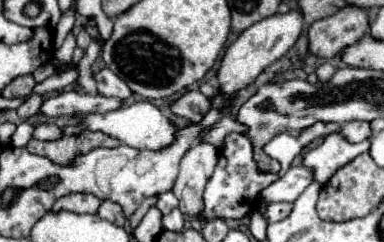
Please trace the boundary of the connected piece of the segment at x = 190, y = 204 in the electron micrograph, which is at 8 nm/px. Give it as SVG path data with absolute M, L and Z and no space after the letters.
M196 143L186 151L180 161L180 173L174 183L172 193L180 201L180 211L186 217L196 217L204 209L202 193L208 179L214 173L214 165L218 161L218 149L210 143Z

